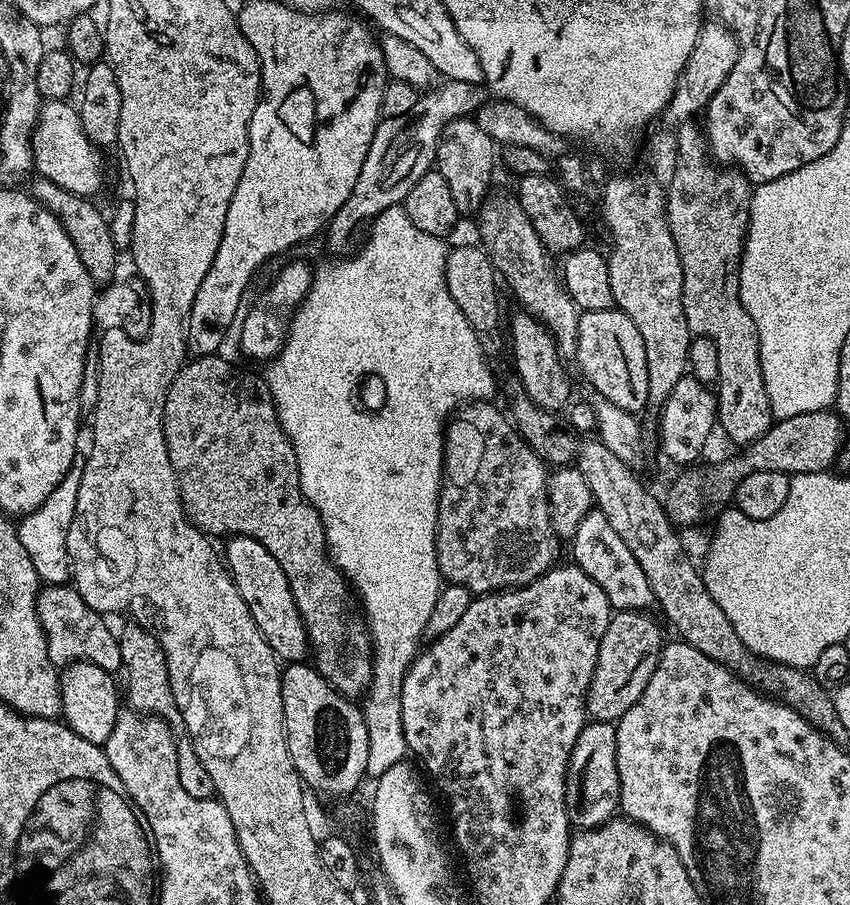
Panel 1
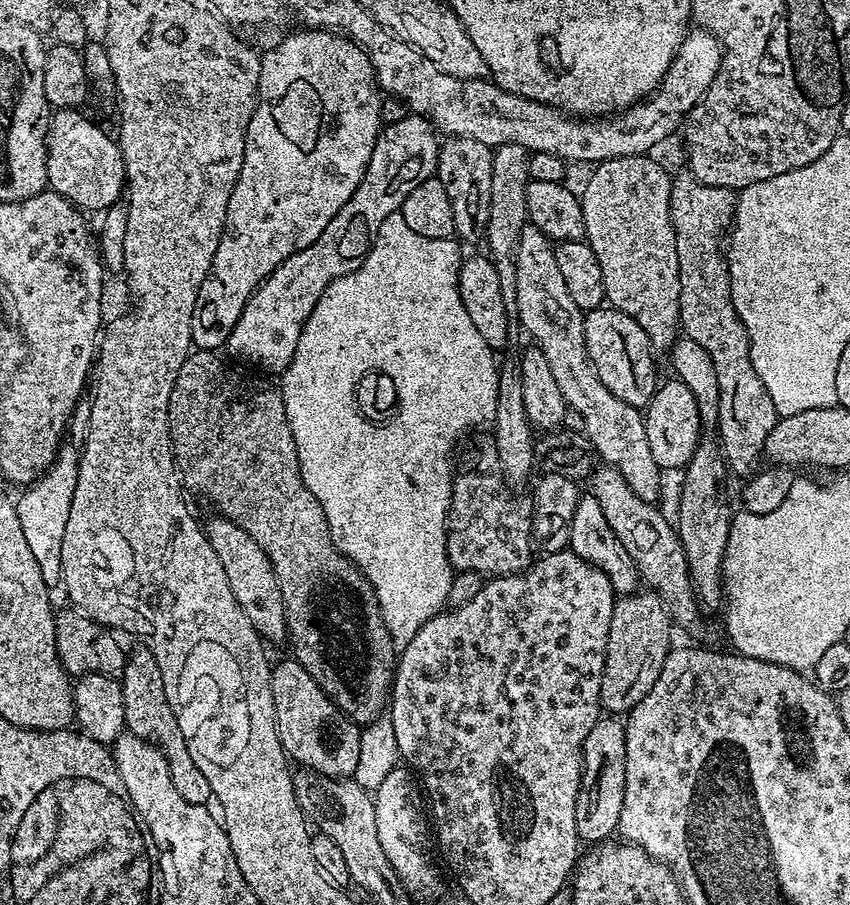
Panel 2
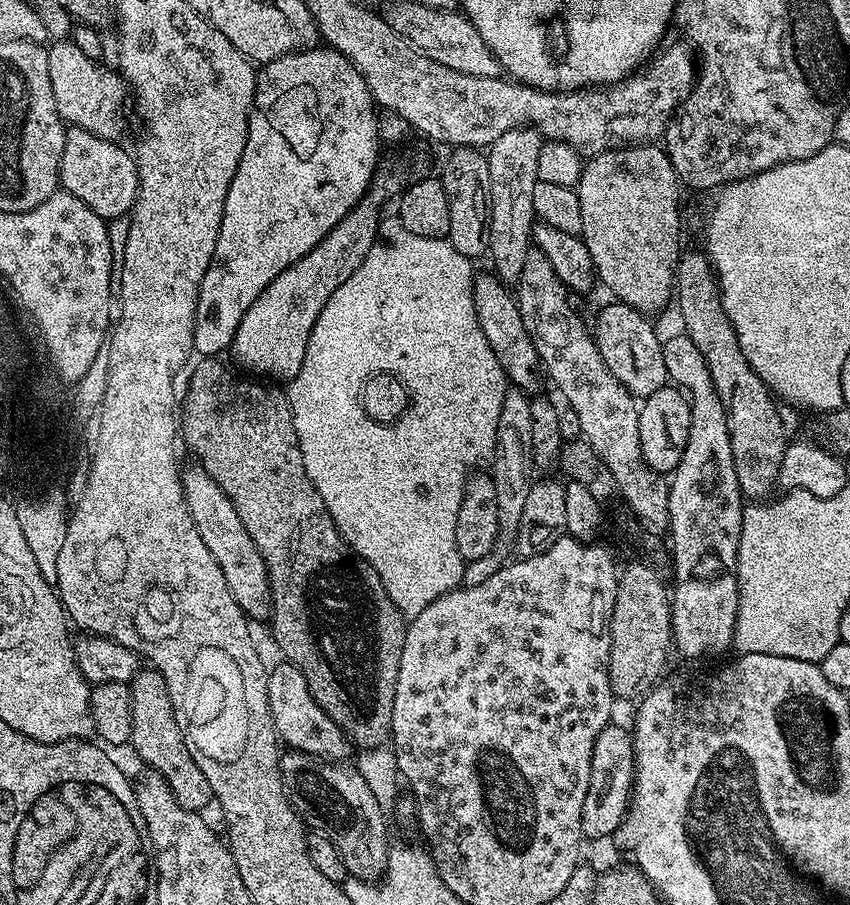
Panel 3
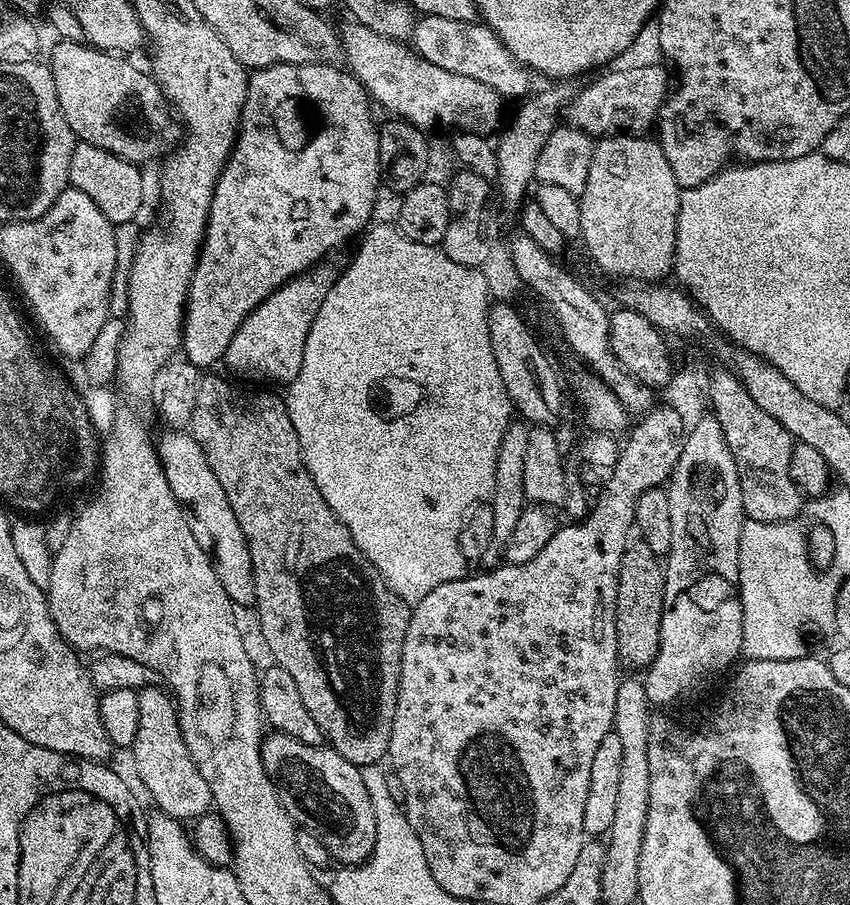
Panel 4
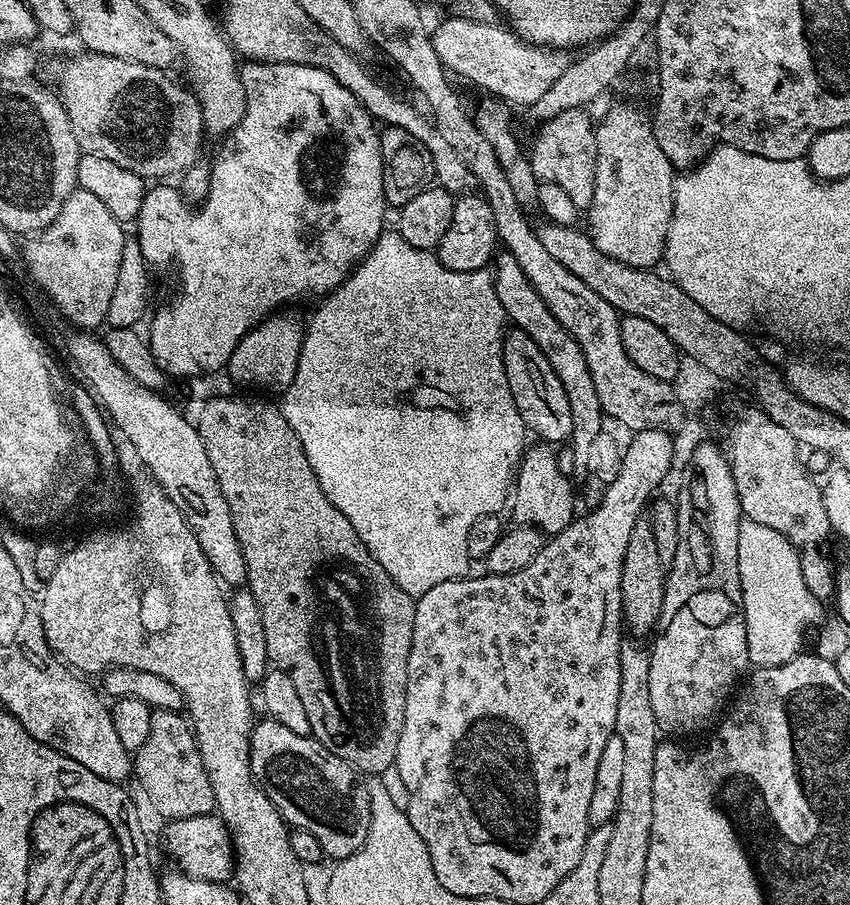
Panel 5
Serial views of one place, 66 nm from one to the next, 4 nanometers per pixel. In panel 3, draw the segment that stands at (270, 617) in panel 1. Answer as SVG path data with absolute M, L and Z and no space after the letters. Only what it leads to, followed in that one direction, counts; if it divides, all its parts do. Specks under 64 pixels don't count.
M192 462L189 468L183 469L180 481L190 518L194 518L194 526L198 534L202 534L202 542L206 542L218 566L222 566L222 578L226 578L226 586L230 586L230 594L234 594L234 602L238 602L249 621L267 621L272 615L272 587L268 581L266 562L262 562L262 554L258 546L254 546L254 538L246 534L246 526L242 526L242 518L238 518L234 502L230 502L222 486L218 486L218 482L214 482L214 478L210 478L198 462Z

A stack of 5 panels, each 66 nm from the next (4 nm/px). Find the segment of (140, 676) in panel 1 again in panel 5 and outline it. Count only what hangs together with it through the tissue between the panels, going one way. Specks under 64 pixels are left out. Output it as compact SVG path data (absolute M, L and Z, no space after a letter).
M161 708L153 711L150 718L150 735L134 754L134 780L140 783L140 788L148 795L149 802L156 807L157 814L165 816L165 821L171 822L193 818L195 815L206 815L216 808L214 792L207 778L207 772L203 768L192 726L180 712L171 712Z

